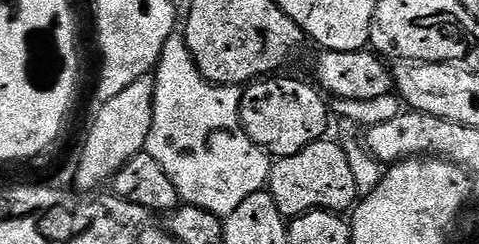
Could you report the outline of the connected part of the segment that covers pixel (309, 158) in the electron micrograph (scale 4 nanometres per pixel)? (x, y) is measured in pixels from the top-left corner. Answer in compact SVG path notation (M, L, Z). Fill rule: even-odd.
M328 137L319 139L306 145L306 149L273 162L266 190L274 197L274 205L278 205L278 213L282 213L285 220L291 221L311 211L348 213L355 208L358 192L347 153L340 143L331 143L330 140Z

